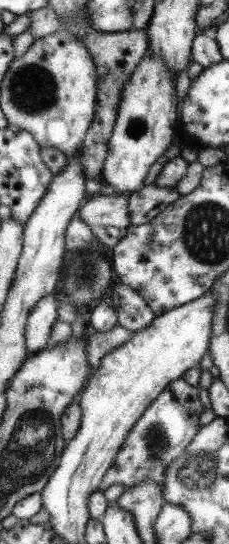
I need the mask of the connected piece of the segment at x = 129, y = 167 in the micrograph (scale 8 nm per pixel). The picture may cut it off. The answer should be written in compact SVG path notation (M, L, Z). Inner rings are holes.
M149 53L125 80L100 177L101 182L115 188L115 192L136 192L143 185L148 168L169 147L177 127L174 87L163 60Z

